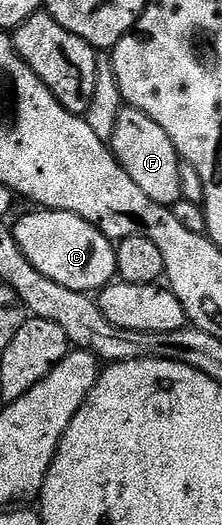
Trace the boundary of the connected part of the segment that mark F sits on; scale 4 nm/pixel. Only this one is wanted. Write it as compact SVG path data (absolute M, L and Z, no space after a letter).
M135 109L123 110L118 116L118 124L114 130L112 150L128 177L132 177L132 181L136 181L136 185L140 185L140 189L144 189L146 196L159 208L170 209L183 198L184 164L168 133L164 133L164 129L160 129L160 125L152 121L152 117Z

